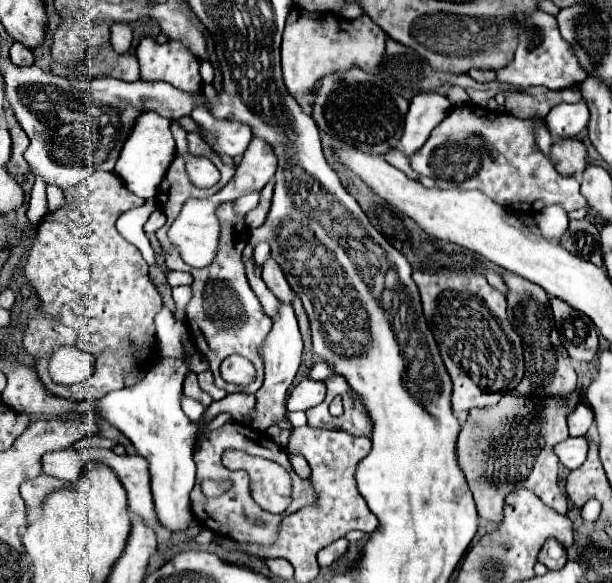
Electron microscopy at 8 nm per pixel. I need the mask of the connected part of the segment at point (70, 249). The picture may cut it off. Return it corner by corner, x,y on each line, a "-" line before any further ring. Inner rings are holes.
97,172
91,174
85,182
79,184
79,188
65,190
65,206
57,212
47,214
41,224
35,230
33,246
27,256
25,264
25,276
27,284
39,294
43,302
43,310
29,322
29,328
23,336
23,346
29,352
29,356
35,356
35,370
41,376
43,384
61,398
71,400
97,400
103,398
109,390
119,390
125,386
125,374
133,368
143,368
143,358
133,356
131,350
137,342
151,342
155,344
155,314
161,310
163,302
157,294
155,286
151,284
147,276
147,262
143,260
141,252
129,244
115,228
117,218
135,206
141,206
145,200
129,192
123,182
113,172
-
61,346
77,346
85,352
89,352
95,358
95,370
93,374
79,384
63,386
55,384
49,378
47,364
51,354

